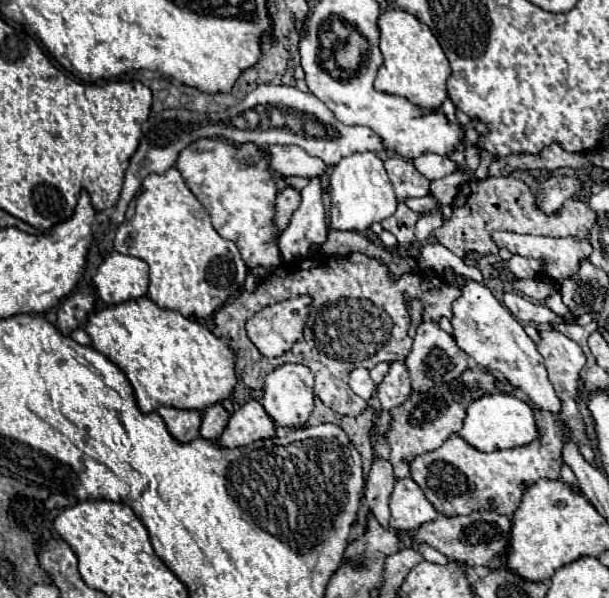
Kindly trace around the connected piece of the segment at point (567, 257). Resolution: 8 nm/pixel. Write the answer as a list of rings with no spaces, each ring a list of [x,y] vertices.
[[[495,231],[491,235],[491,239],[501,247],[507,249],[513,255],[521,255],[527,259],[537,259],[541,261],[541,277],[547,277],[551,281],[555,281],[557,285],[561,285],[565,279],[573,277],[573,273],[577,273],[581,261],[585,261],[585,257],[589,257],[589,253],[593,251],[589,241],[577,241],[577,237],[533,237],[533,235],[519,235],[519,233],[511,233],[511,231]]]

